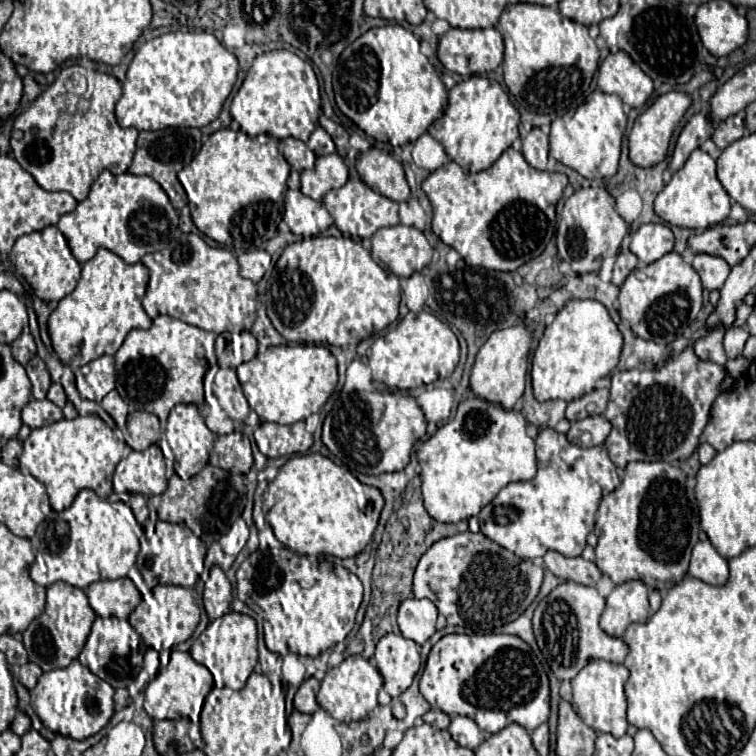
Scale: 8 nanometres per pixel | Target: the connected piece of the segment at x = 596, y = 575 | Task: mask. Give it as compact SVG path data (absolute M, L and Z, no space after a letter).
M547 551L543 561L545 561L545 567L563 581L573 581L585 587L595 587L597 581L601 579L601 571L597 569L597 565L581 557L563 557L557 551Z

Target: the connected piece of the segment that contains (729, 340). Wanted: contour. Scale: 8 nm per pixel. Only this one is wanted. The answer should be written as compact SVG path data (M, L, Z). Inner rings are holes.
M731 327L731 329L727 329L725 339L723 339L727 357L729 359L737 359L743 353L743 349L745 349L747 339L749 339L749 331L745 327Z

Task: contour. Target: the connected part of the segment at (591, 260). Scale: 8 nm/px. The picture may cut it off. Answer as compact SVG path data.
M589 187L573 193L563 207L557 227L559 259L567 261L575 273L595 273L605 257L621 251L621 241L629 233L629 225L615 211L615 199L603 187Z

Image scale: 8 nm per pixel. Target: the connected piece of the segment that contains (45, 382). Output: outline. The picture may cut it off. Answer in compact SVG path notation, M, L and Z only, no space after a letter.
M35 355L25 369L27 369L27 375L29 375L31 383L33 383L33 397L35 399L45 399L45 395L49 391L49 385L51 385L51 377L47 373L47 367L45 367L43 359L39 359Z

